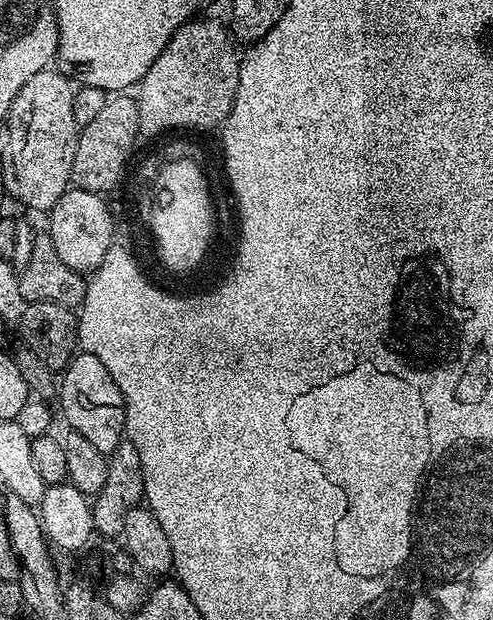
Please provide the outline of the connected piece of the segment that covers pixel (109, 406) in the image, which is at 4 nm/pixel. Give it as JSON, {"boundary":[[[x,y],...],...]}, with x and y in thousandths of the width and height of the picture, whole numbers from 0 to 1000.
{"boundary":[[[160,569],[146,577],[126,600],[116,618],[116,645],[128,655],[128,669],[136,674],[136,689],[217,735],[254,708],[254,645],[245,640],[245,627],[237,627],[237,615],[205,589],[193,573]]]}

